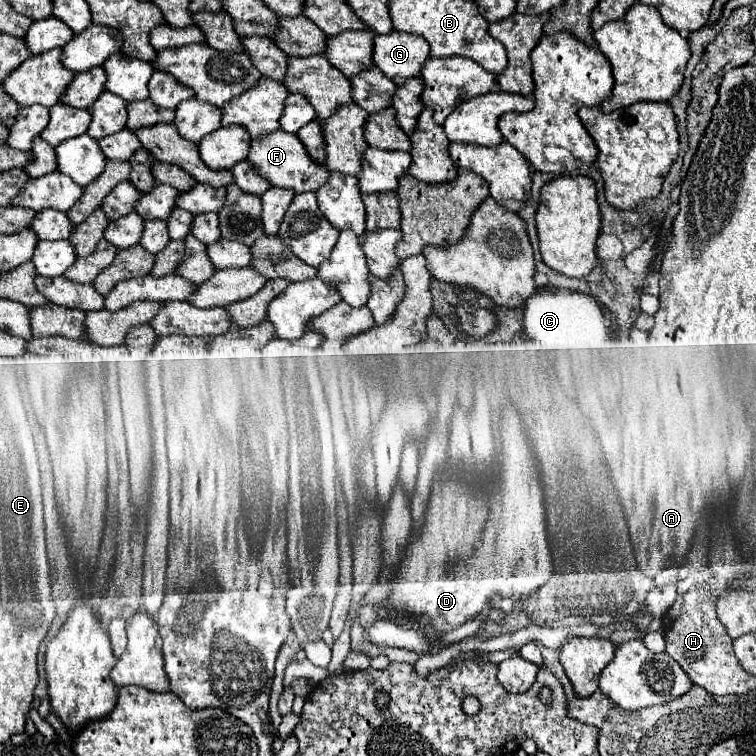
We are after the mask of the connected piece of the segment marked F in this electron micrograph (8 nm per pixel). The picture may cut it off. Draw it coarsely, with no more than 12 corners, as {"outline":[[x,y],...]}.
{"outline":[[296,135],[252,139],[248,163],[270,185],[294,193],[326,183]]}

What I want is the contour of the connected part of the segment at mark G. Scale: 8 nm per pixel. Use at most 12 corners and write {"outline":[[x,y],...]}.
{"outline":[[418,35],[374,37],[372,61],[396,85],[420,75],[430,47]]}

